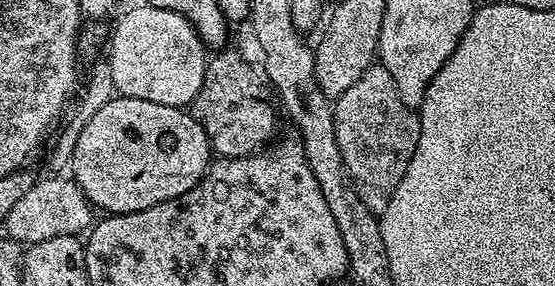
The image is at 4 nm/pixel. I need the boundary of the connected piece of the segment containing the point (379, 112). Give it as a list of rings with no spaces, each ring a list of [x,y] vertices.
[[[381,63],[369,65],[364,75],[337,97],[332,108],[336,143],[340,143],[340,155],[344,155],[344,167],[352,175],[356,195],[360,195],[368,211],[380,215],[388,207],[396,187],[400,187],[412,155],[416,155],[416,143],[420,143],[418,114],[400,99],[396,79],[388,75]]]

